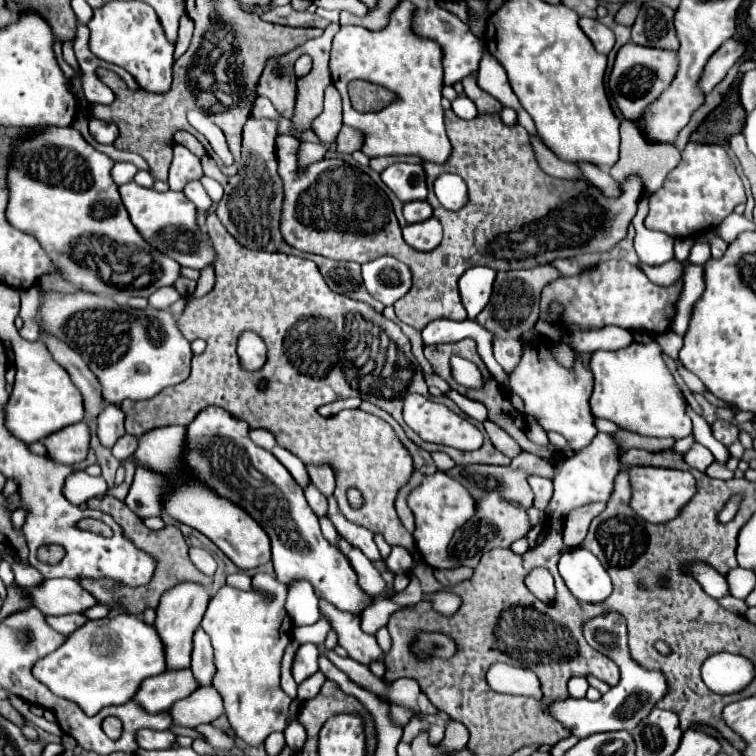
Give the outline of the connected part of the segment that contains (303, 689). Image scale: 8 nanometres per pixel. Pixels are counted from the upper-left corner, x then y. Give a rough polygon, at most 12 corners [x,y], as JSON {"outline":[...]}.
{"outline":[[324,674],[308,678],[298,686],[298,700],[314,698],[324,684]]}

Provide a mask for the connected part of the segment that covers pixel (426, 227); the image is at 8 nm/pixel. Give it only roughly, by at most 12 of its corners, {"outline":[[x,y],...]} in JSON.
{"outline":[[428,218],[402,228],[408,246],[430,252],[442,242],[442,224]]}

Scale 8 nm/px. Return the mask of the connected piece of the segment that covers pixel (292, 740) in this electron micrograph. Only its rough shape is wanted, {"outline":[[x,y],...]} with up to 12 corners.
{"outline":[[294,714],[284,730],[286,744],[300,750],[306,742],[304,726]]}

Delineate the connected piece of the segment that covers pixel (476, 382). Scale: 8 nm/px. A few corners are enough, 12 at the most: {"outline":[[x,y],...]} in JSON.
{"outline":[[452,356],[452,376],[468,388],[482,386],[472,362]]}

